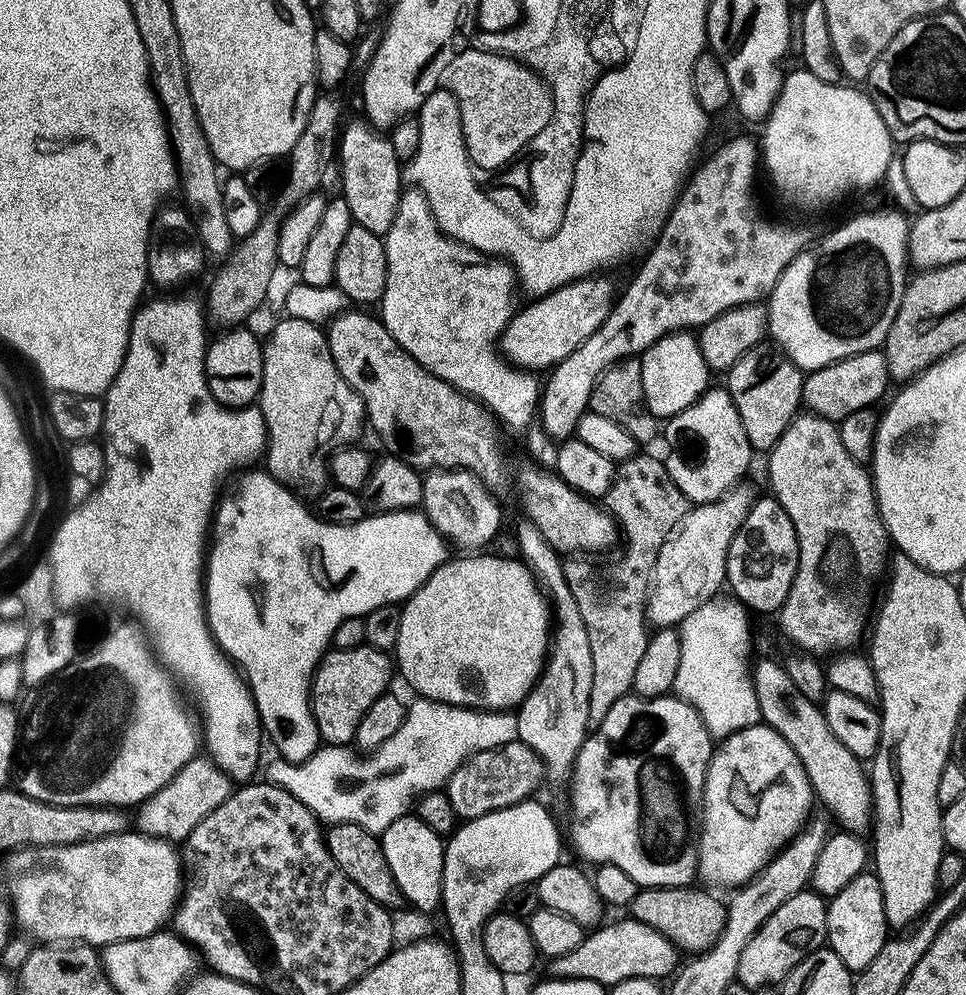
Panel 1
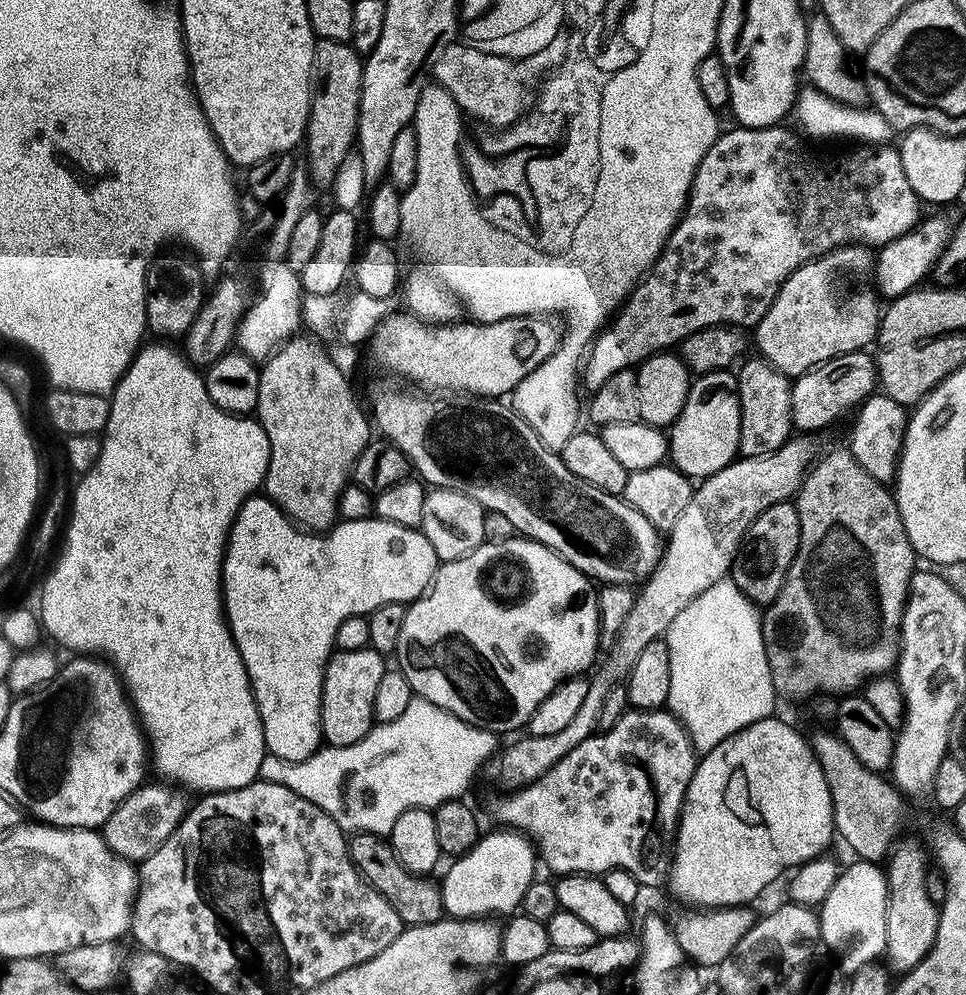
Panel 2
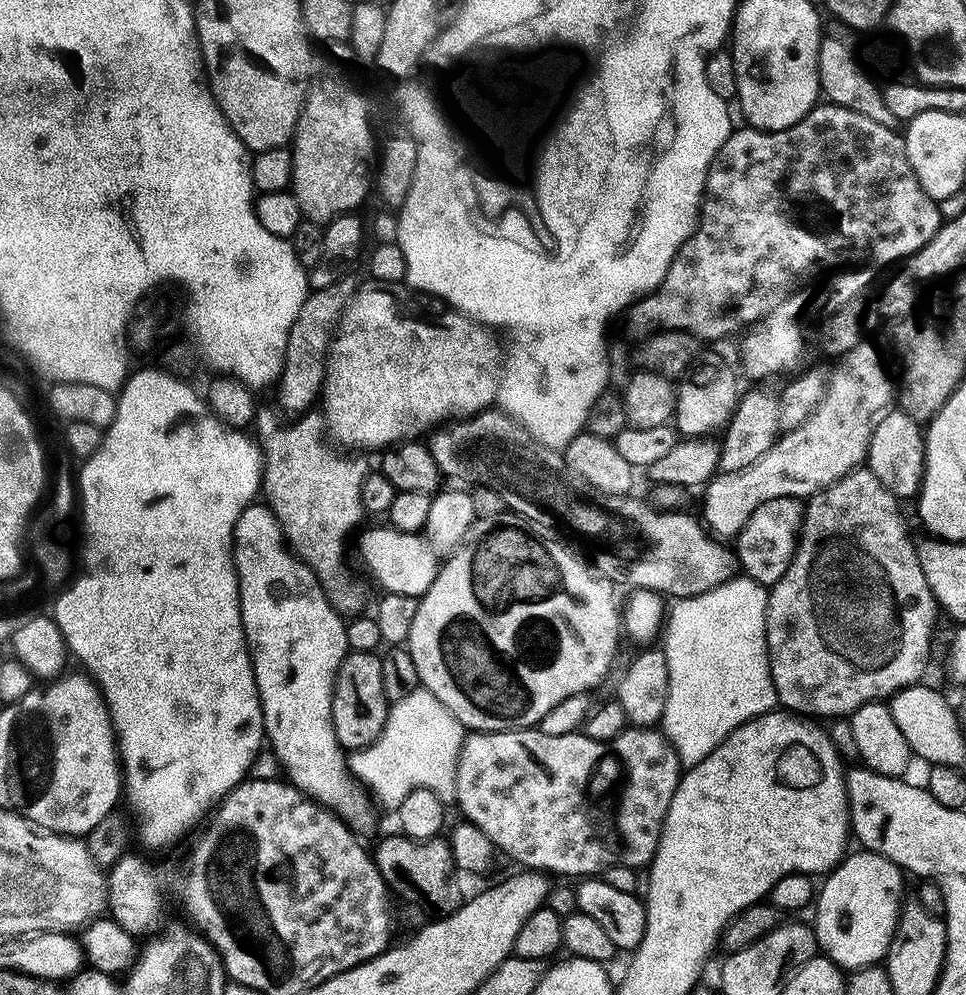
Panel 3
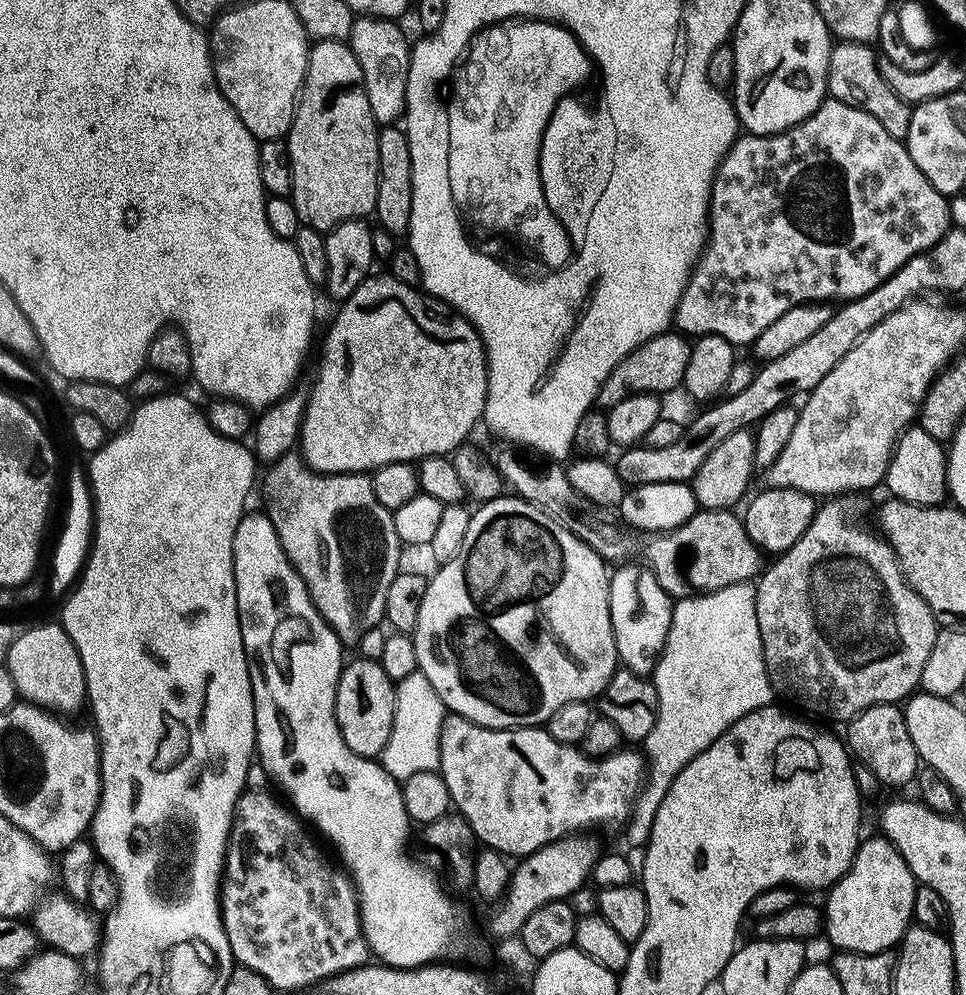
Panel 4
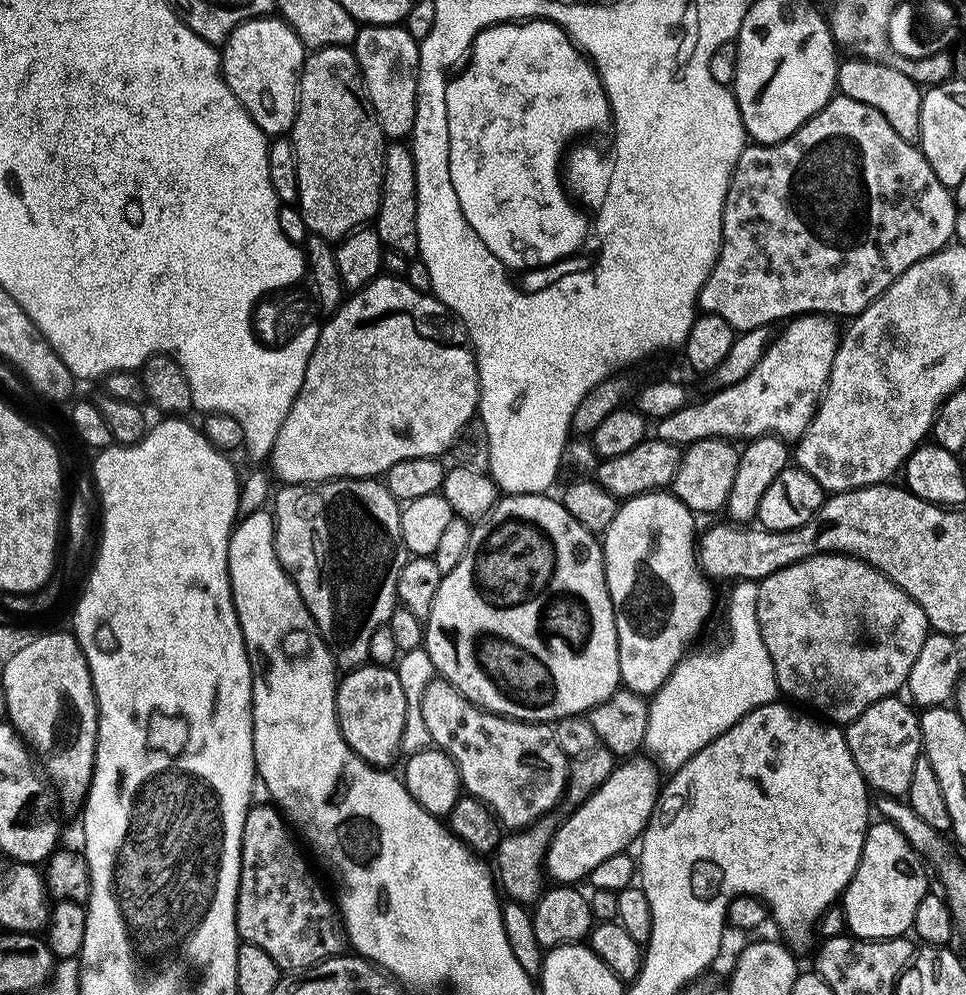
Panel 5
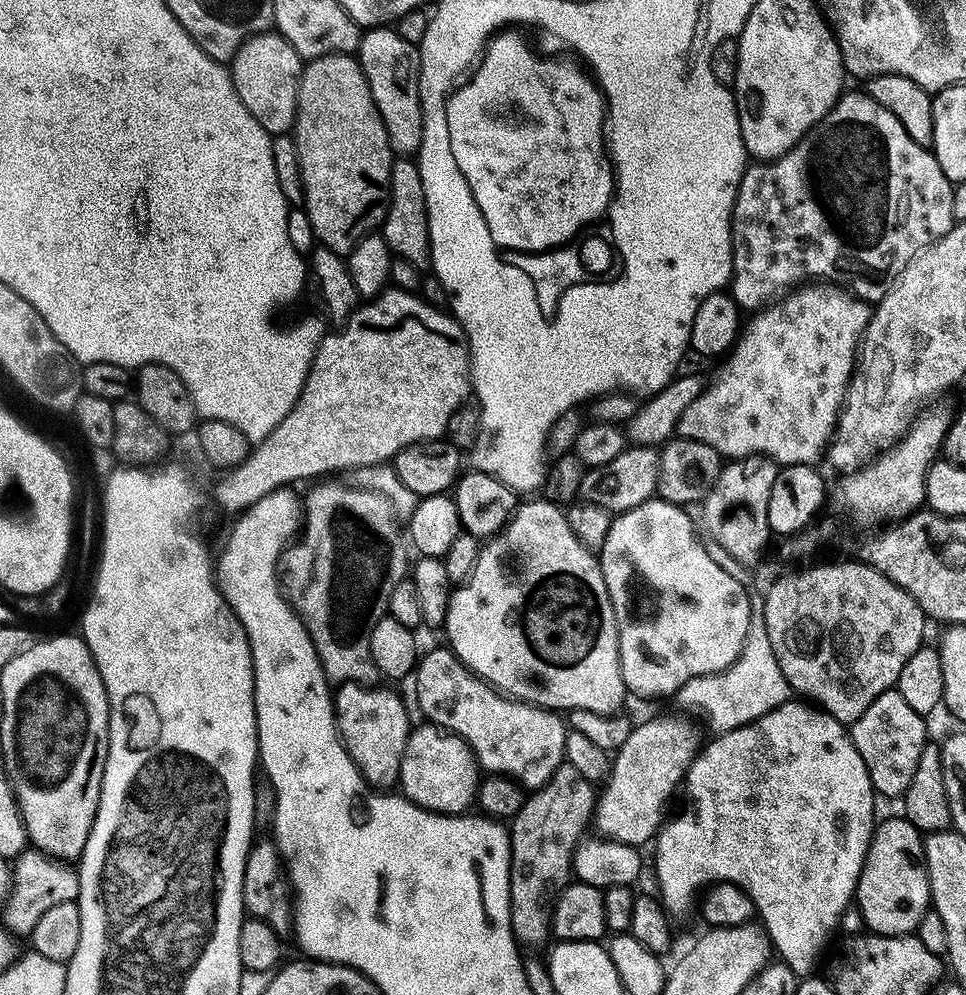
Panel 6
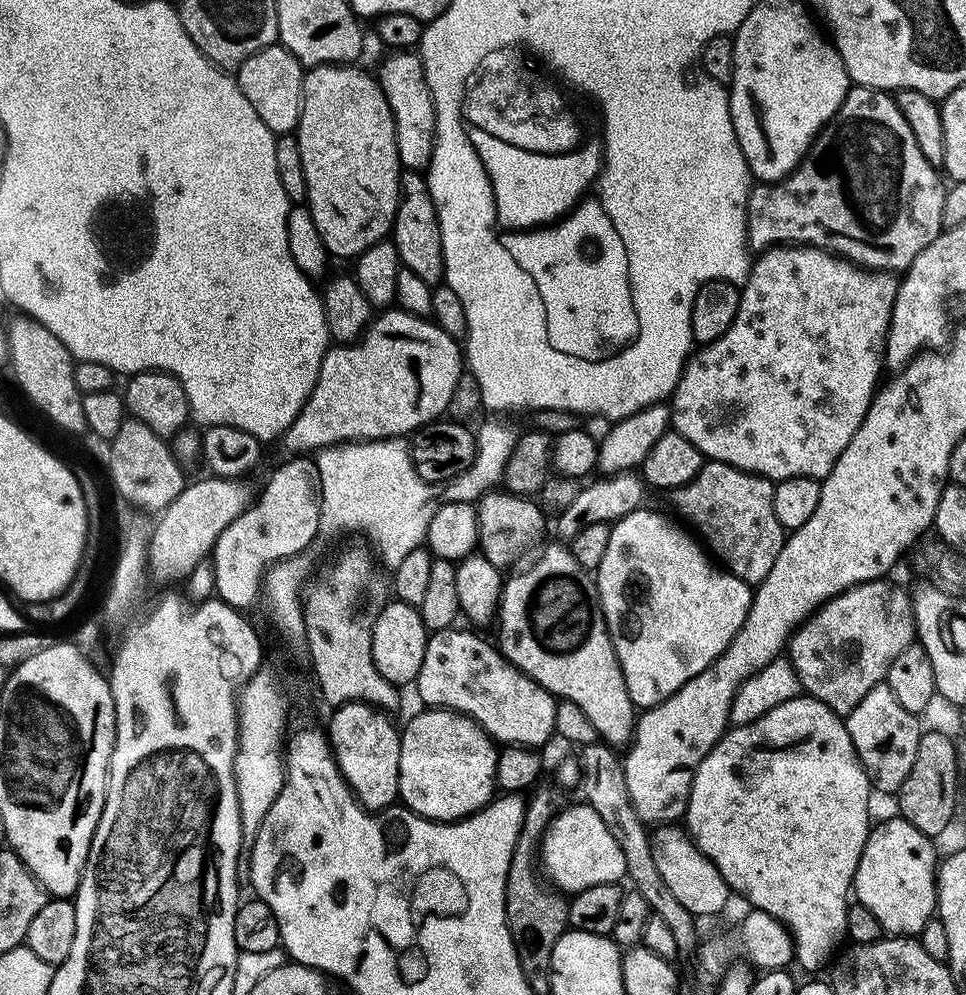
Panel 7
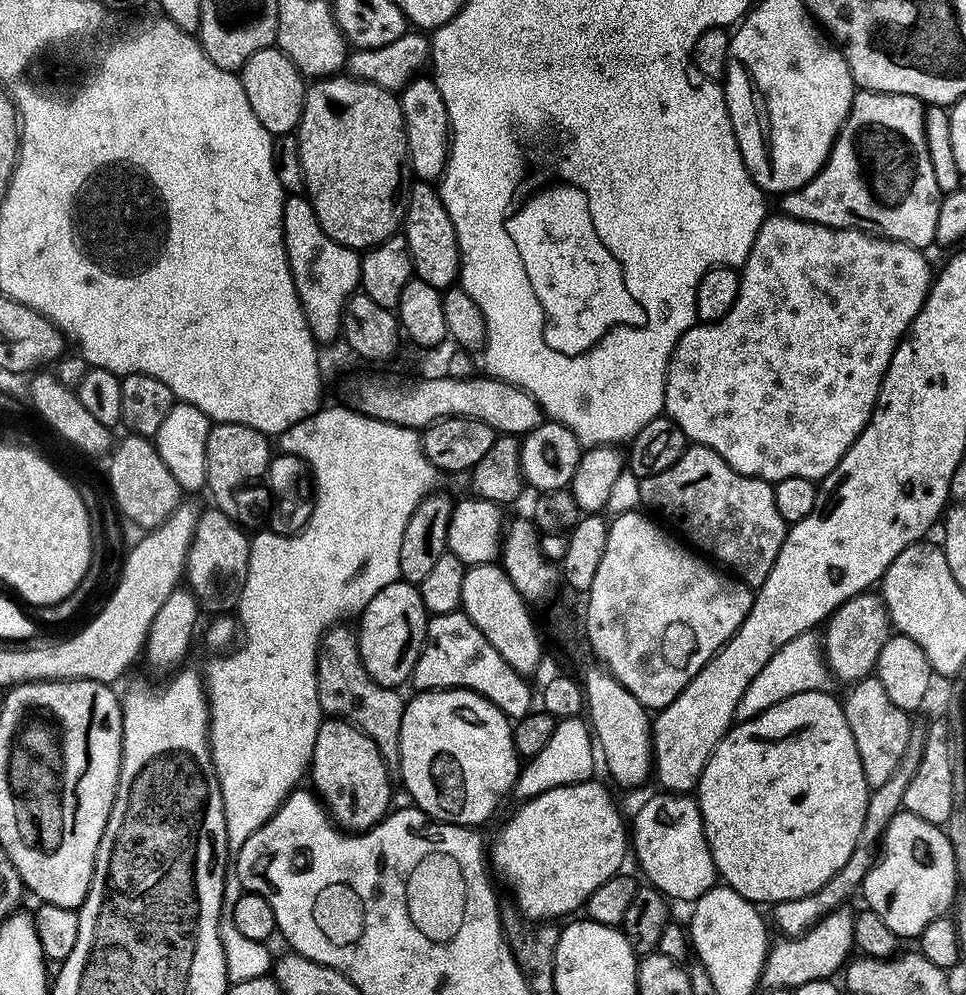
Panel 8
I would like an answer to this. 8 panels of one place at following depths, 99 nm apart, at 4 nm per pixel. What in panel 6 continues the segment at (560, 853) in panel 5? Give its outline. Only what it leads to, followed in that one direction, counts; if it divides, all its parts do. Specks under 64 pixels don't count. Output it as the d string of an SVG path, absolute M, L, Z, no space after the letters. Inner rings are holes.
M660 716L657 720L637 723L622 742L610 764L606 783L599 793L594 813L594 828L605 840L641 846L653 839L665 823L664 807L676 787L681 787L688 767L702 747L702 739L688 720ZM608 784L608 785L607 785Z

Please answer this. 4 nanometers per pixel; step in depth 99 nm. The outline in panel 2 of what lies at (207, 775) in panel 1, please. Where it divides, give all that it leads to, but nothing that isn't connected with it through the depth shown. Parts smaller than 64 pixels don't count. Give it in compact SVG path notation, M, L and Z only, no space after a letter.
M148 782L135 788L100 827L101 836L110 850L133 864L154 854L154 850L158 850L158 846L162 846L162 842L174 834L190 807L189 801L184 801L185 793L179 787L155 783Z

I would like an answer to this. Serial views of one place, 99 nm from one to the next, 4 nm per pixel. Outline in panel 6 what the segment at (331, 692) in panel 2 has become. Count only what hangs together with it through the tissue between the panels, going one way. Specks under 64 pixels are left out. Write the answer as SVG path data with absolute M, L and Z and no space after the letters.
M342 684L335 689L334 692L334 711L336 713L336 730L340 733L340 741L344 744L344 749L350 754L350 758L354 763L360 767L361 774L364 779L377 790L391 789L391 784L395 785L400 778L400 767L402 766L402 754L406 750L406 742L408 741L408 734L410 731L410 721L406 714L406 706L402 706L400 701L399 691L388 688L380 688L381 686L365 686L362 684Z

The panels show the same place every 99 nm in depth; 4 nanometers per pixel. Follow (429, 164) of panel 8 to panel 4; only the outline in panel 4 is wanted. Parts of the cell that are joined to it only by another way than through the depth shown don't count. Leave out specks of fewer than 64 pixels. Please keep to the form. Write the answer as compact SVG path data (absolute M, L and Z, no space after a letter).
M361 15L352 21L350 43L364 75L364 89L370 102L370 110L374 114L377 125L392 126L403 117L406 109L406 86L408 85L408 62L410 59L410 40L404 37L404 32L395 19L384 19L381 16Z

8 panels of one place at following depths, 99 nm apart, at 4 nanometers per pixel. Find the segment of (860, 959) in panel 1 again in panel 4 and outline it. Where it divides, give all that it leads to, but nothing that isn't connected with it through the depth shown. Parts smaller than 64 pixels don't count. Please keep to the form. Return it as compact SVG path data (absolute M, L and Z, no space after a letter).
M875 834L856 845L852 864L842 878L827 889L828 901L822 904L826 936L833 949L842 952L874 954L895 949L904 931L913 923L916 875L906 866L889 840Z

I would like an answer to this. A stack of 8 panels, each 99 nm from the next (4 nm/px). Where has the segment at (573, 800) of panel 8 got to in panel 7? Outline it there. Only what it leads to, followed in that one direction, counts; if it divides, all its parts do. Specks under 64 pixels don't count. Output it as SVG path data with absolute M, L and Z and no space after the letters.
M579 803L561 807L538 845L543 875L564 894L590 890L590 886L599 884L620 884L626 876L626 858L622 846L618 846L614 834L610 834L610 826L602 822L594 806Z

